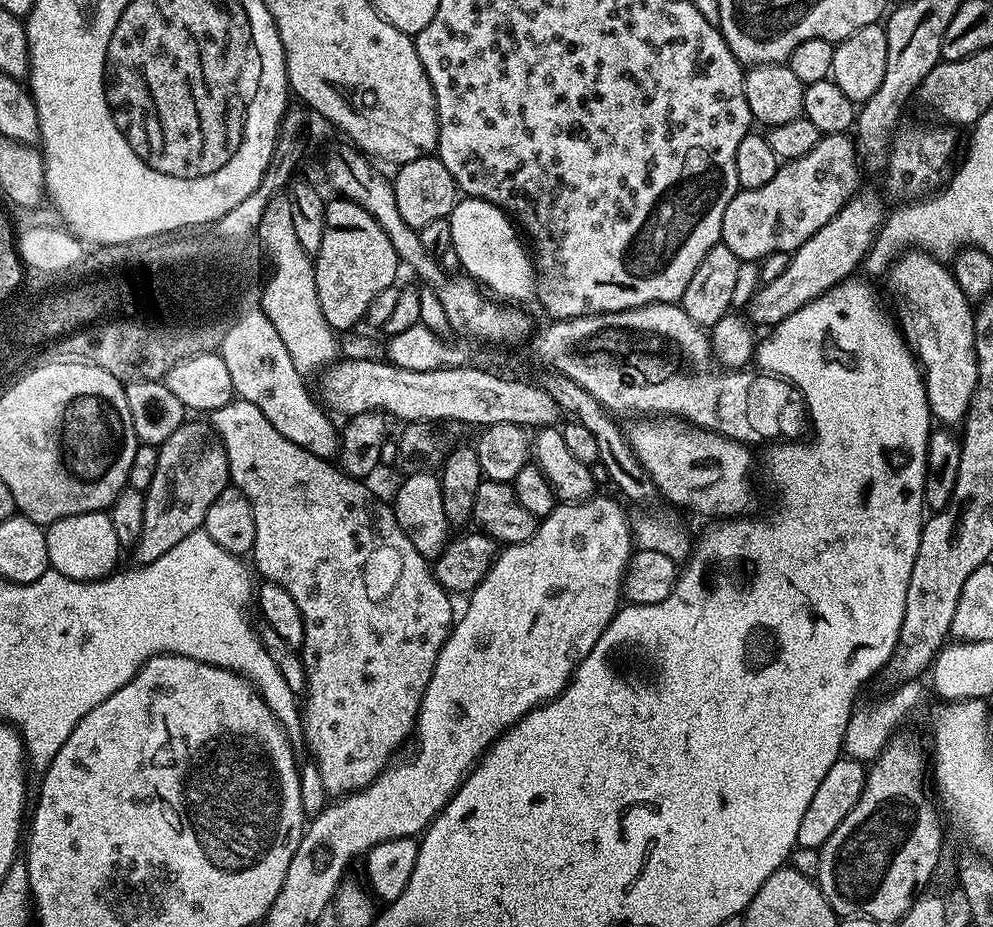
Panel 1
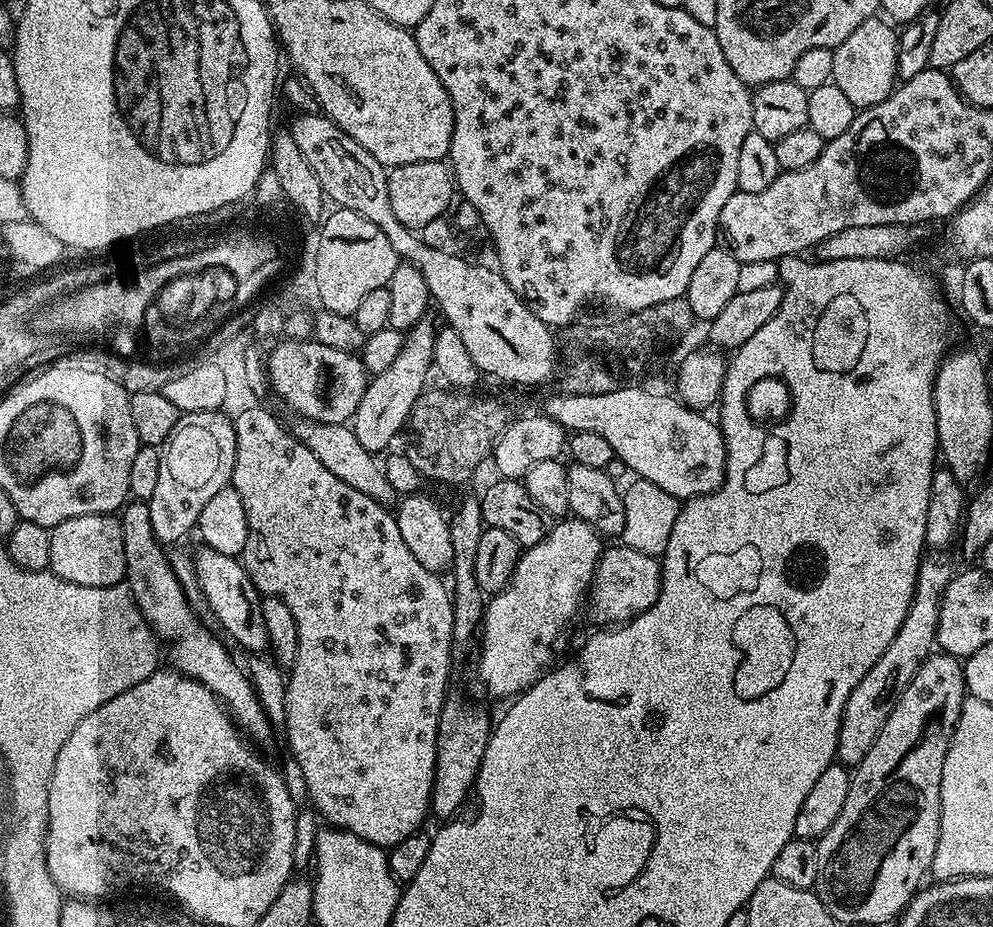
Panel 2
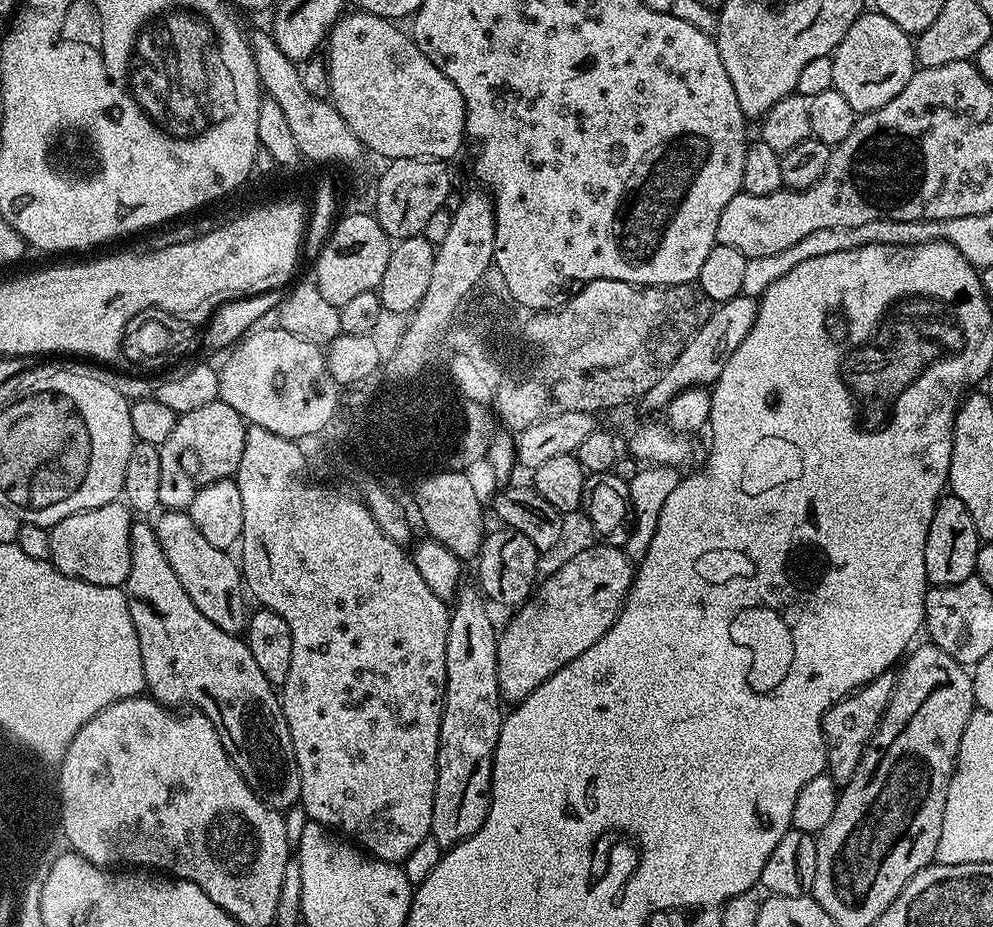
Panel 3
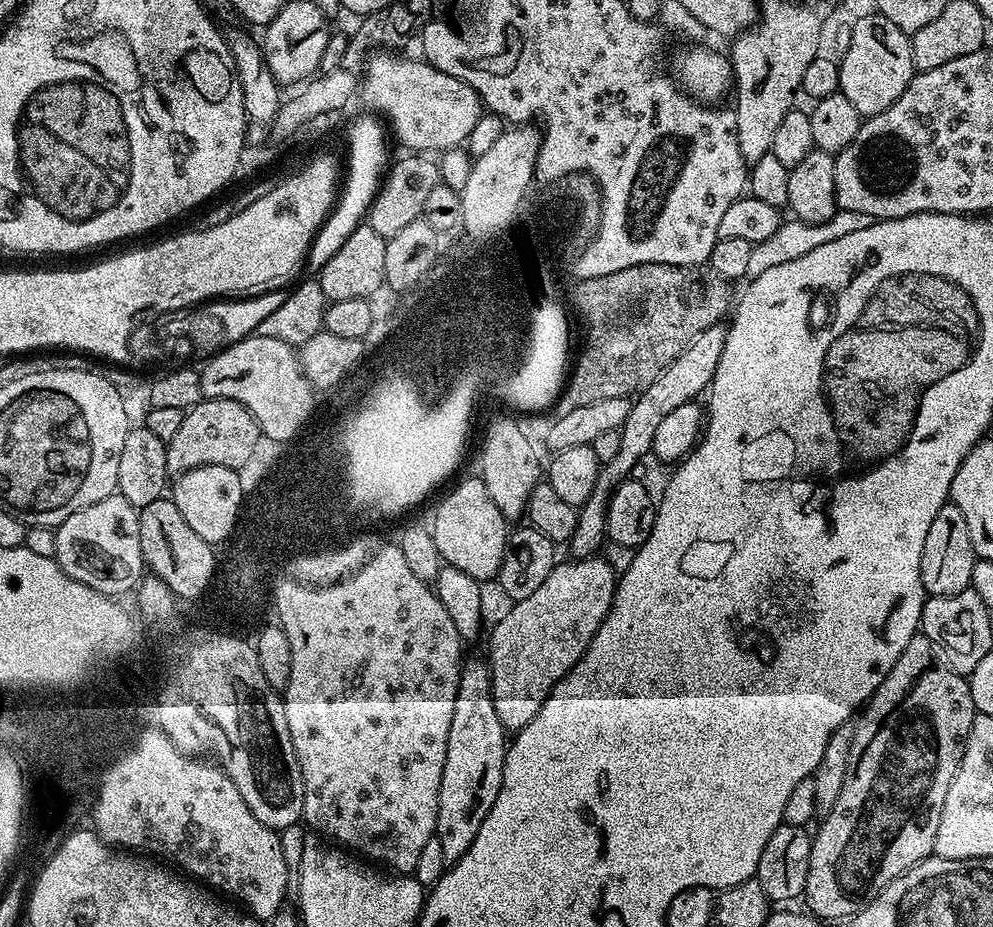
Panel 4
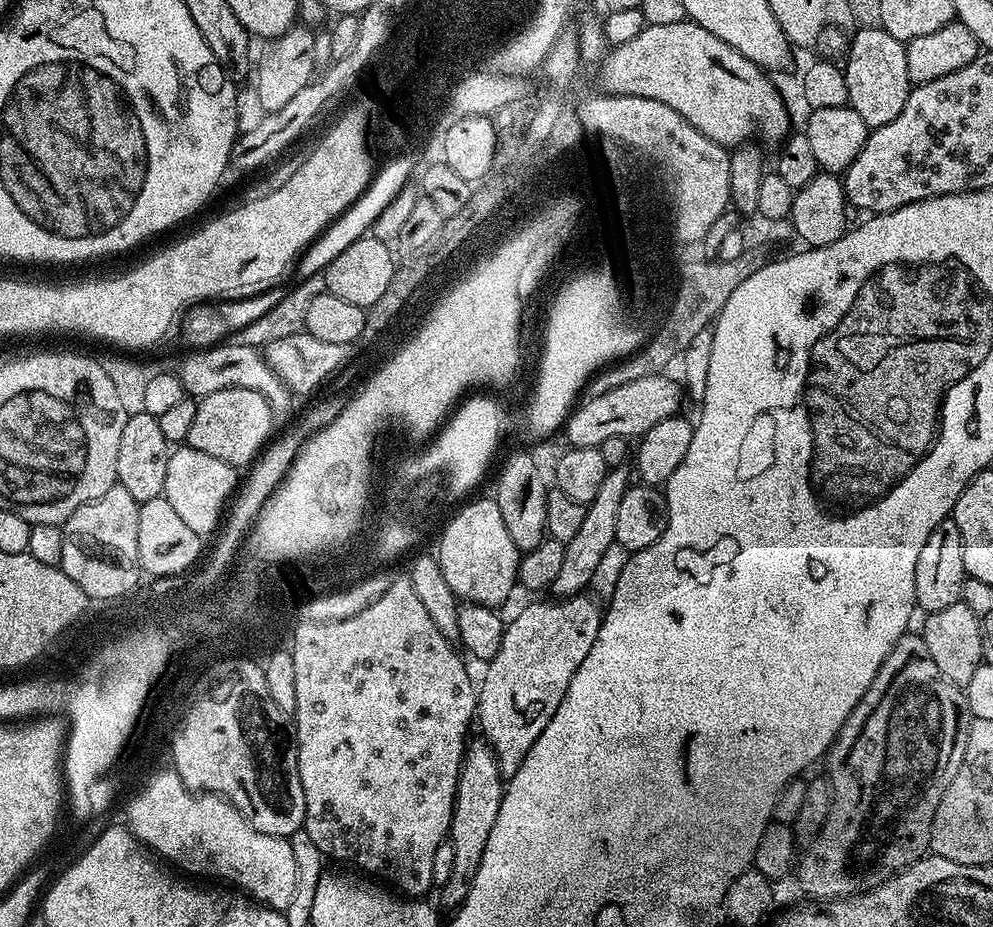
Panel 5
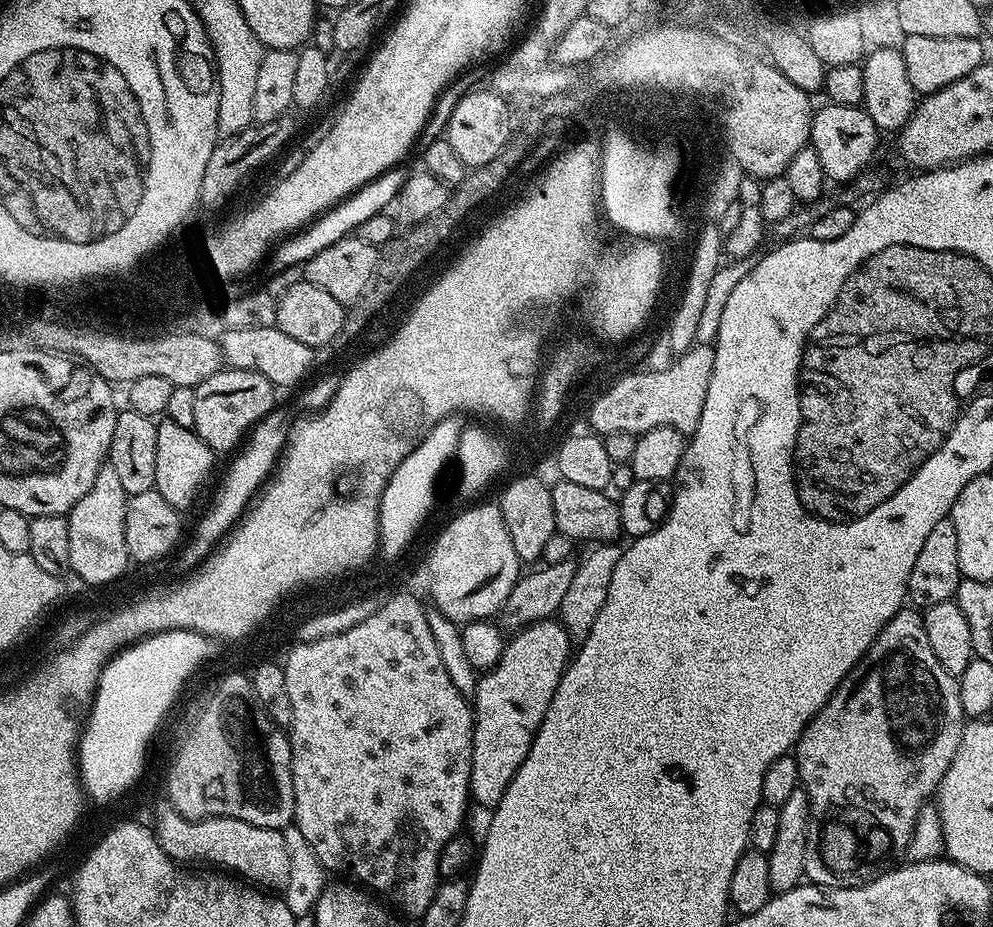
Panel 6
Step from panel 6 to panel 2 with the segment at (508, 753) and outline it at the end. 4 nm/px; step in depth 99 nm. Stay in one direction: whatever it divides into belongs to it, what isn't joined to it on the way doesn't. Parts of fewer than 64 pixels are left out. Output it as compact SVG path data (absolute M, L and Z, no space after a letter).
M605 547L601 551L596 573L592 576L592 587L586 597L587 603L592 603L592 612L600 626L619 626L634 619L638 614L650 610L650 606L658 602L660 593L661 561L639 550L617 547Z

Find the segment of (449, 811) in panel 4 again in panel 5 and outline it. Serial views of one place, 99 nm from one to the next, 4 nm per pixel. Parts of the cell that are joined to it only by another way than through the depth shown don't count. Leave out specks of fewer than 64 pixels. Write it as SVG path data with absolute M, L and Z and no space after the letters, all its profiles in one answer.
M476 738L476 741L469 743L464 749L464 757L460 761L460 773L456 782L456 793L452 802L452 817L448 827L447 843L452 843L452 856L450 852L450 863L446 868L446 879L444 885L440 888L441 909L448 908L452 910L463 900L465 893L468 892L468 881L476 873L478 862L482 858L482 850L486 844L486 838L490 832L490 826L494 824L494 818L498 814L498 806L502 795L502 776L500 780L501 769L496 763L495 756L492 755L492 748L483 739Z

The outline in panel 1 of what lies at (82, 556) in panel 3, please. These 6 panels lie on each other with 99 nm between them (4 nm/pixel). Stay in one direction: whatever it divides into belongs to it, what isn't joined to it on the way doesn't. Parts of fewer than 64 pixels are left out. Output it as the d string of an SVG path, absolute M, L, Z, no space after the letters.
M107 511L87 512L47 525L46 554L51 571L75 580L103 580L117 571L122 541L114 534L114 522Z

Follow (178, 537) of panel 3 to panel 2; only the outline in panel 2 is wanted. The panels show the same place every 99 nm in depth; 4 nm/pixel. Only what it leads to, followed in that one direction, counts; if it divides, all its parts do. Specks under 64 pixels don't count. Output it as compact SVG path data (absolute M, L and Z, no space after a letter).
M197 547L194 555L194 571L196 573L196 588L204 595L210 611L216 615L221 626L252 654L264 654L269 651L268 635L262 618L260 602L261 593L256 591L254 582L248 576L248 571L237 557L218 554L218 550Z

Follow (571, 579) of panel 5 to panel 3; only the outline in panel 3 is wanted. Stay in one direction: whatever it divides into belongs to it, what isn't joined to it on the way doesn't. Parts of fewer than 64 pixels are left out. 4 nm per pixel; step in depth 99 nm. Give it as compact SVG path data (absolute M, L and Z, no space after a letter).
M741 294L730 298L724 304L716 304L711 309L709 320L690 338L688 345L678 358L666 369L658 382L646 392L642 404L648 408L664 410L682 390L715 384L726 362L730 362L730 354L734 354L734 350L738 350L738 346L746 342L746 334L750 334L756 321L757 303L757 297Z

